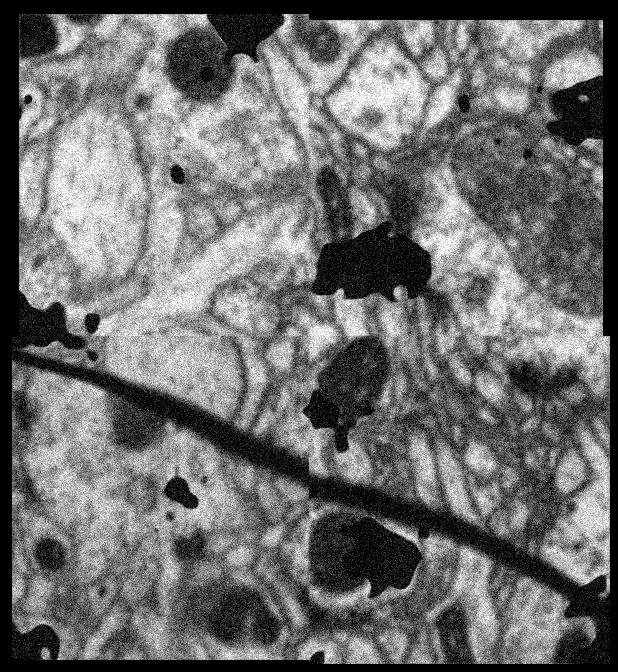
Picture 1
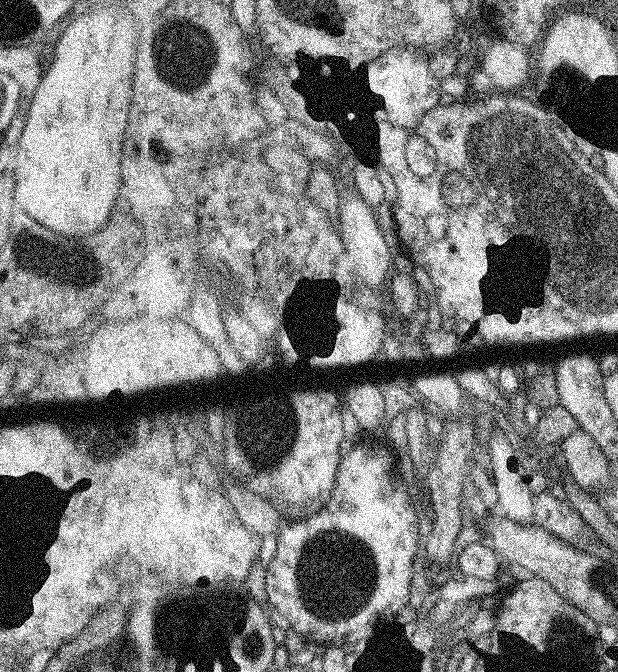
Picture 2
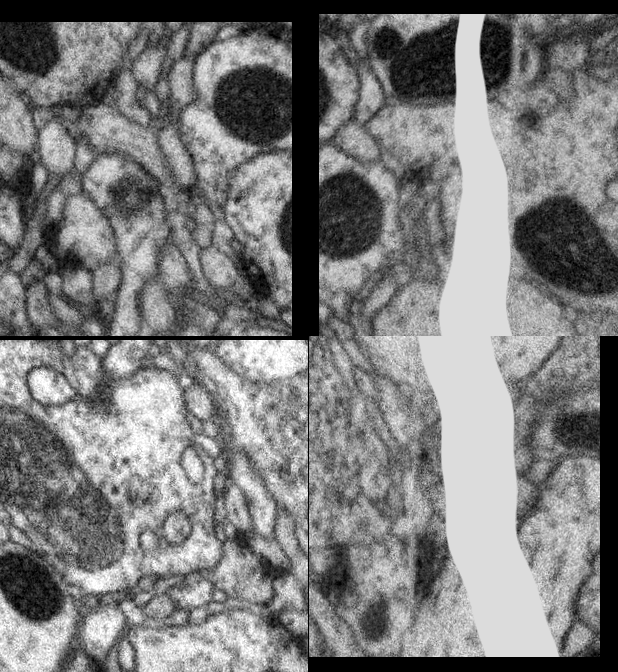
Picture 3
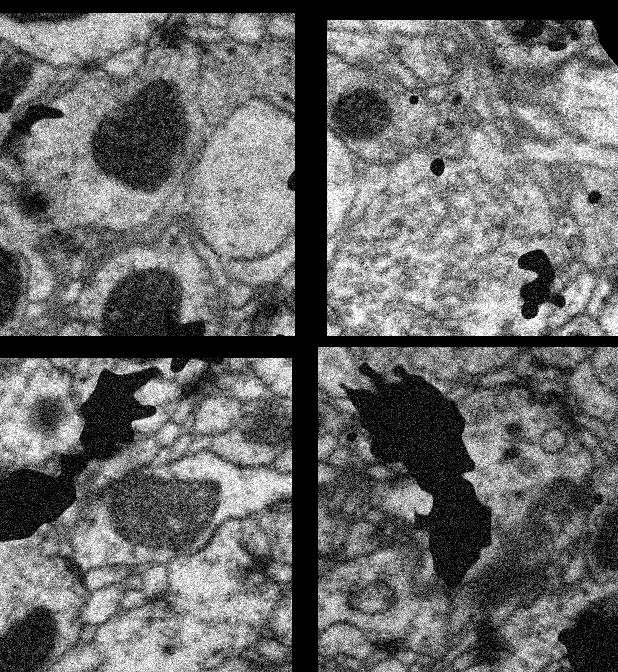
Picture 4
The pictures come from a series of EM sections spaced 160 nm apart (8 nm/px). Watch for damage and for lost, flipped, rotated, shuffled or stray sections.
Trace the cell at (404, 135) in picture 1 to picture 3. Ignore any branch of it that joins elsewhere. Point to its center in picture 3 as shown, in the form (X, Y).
(196, 590)

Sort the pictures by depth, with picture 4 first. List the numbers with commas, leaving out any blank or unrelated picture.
4, 3, 2, 1

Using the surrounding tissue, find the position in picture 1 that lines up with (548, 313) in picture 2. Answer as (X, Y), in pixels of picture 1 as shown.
(525, 310)

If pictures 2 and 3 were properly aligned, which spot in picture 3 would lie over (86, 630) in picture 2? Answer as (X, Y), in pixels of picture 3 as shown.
(578, 54)

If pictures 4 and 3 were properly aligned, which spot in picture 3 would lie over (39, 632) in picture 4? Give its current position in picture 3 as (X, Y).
(45, 53)

